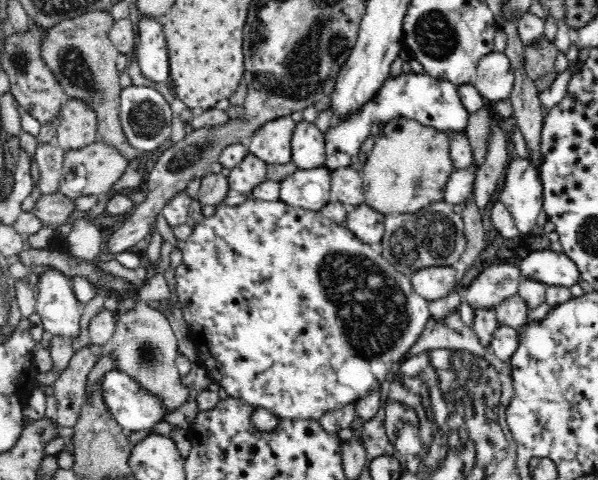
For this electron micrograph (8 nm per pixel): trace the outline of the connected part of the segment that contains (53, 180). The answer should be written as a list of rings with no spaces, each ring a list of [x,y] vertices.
[[[54,141],[38,145],[35,148],[35,173],[40,182],[42,194],[56,193],[64,178],[63,158],[65,150]]]

